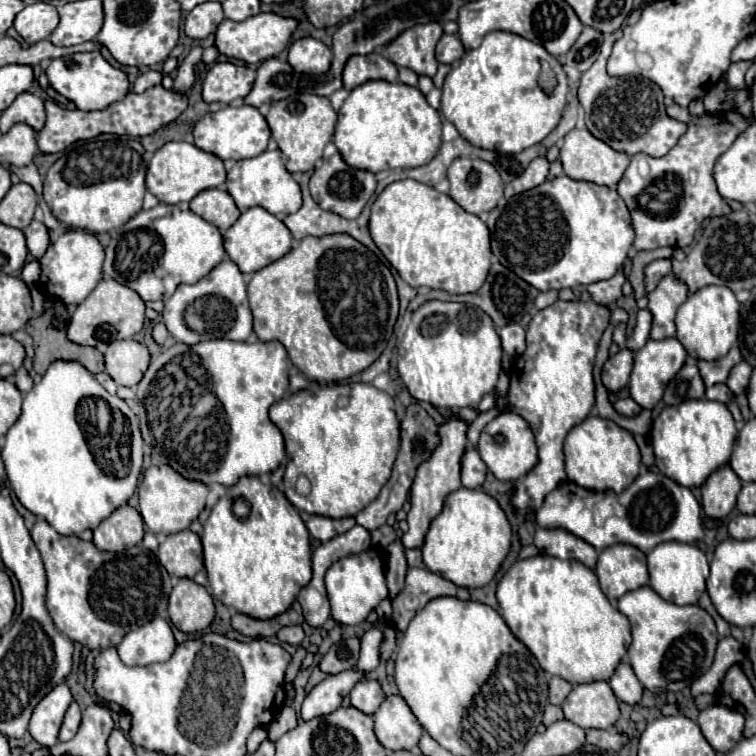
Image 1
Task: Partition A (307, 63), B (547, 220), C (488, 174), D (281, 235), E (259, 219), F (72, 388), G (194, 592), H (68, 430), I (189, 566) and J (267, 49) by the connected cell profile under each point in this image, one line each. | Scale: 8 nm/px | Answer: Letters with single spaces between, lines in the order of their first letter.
A
B
C
D E
F H
G
I
J

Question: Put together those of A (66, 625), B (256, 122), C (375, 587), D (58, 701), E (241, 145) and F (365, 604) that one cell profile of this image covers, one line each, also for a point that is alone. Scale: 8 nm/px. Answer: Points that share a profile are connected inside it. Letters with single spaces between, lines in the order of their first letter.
A
B E
C F
D

